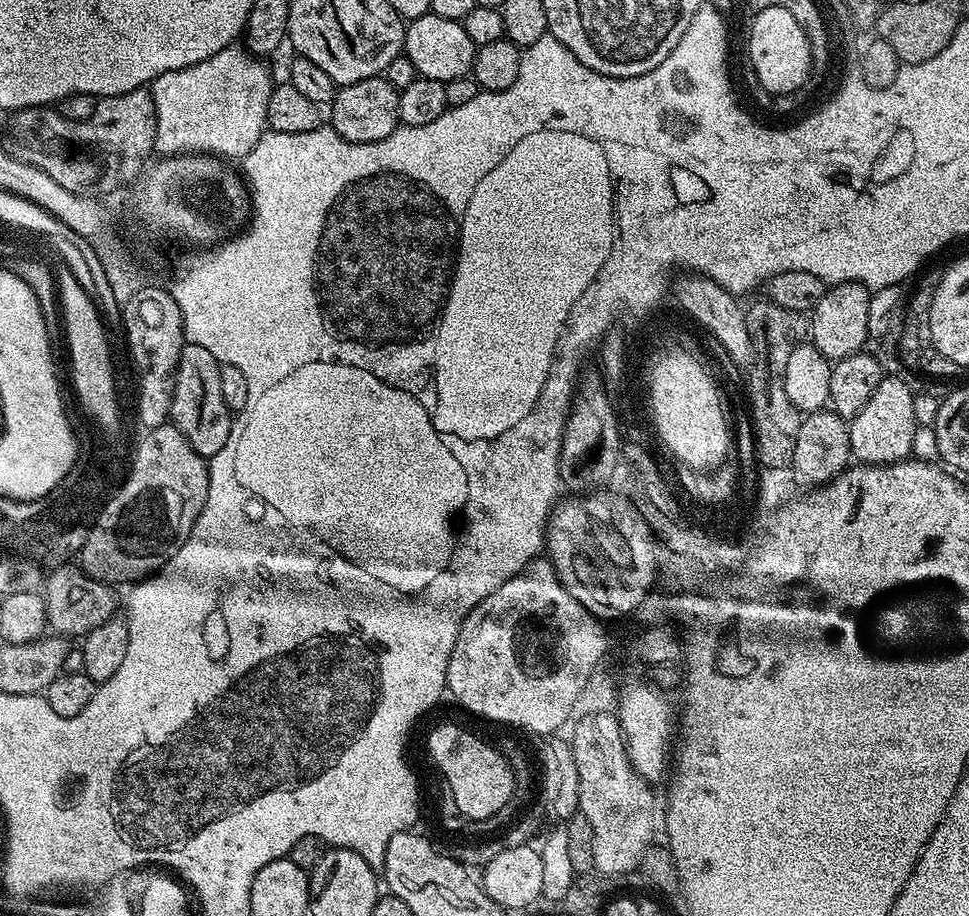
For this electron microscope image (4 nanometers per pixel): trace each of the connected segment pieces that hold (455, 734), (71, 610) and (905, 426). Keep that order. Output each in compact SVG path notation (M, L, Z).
M440 724L428 736L428 752L444 775L446 788L453 792L458 807L470 822L490 818L510 802L516 788L515 774L499 747L487 744L468 728Z
M62 566L51 569L42 588L48 628L65 638L87 636L95 628L102 626L102 622L111 620L117 615L116 592L117 589L113 585L90 578L81 567Z
M892 374L885 375L884 380L878 382L878 390L874 390L874 394L870 394L870 402L866 402L866 406L862 406L862 410L858 410L858 414L852 417L848 426L853 457L861 464L897 464L900 460L909 459L913 455L912 443L916 440L916 432L918 432L918 425L914 418L914 388L911 388L902 377L892 376Z

